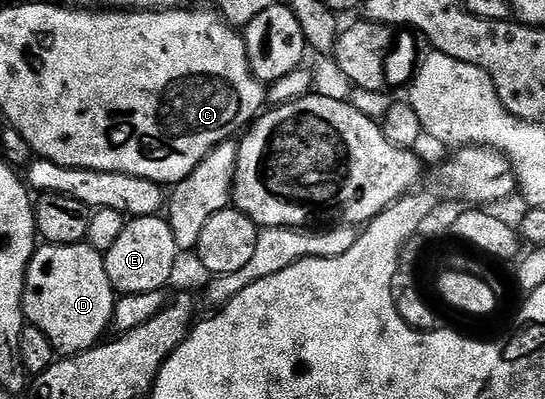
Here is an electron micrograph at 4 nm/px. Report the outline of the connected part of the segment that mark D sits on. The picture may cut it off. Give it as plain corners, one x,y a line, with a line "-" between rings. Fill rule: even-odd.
87,242
79,244
46,244
42,243
34,252
31,262
25,271
25,289
21,299
21,309
25,312
28,323
33,324
47,339
51,341
54,353
68,358
87,352
90,348
102,343
101,336
110,331
113,323
113,308
118,302
111,286
111,278
107,278
105,257
96,252

